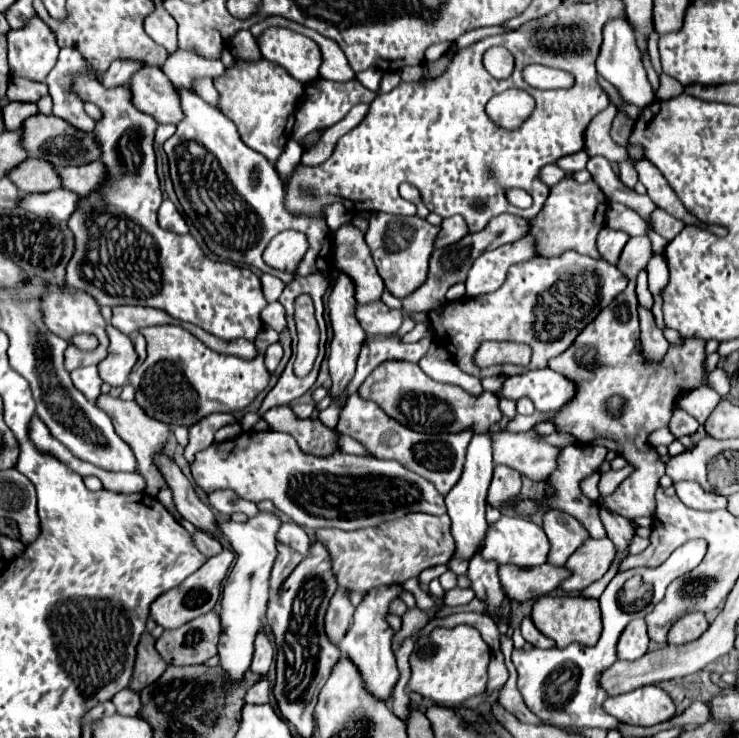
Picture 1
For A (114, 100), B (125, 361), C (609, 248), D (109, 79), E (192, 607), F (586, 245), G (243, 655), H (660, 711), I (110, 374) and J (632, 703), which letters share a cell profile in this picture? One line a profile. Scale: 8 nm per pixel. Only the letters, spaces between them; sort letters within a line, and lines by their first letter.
A
B I
C
D
E
F
G
H J

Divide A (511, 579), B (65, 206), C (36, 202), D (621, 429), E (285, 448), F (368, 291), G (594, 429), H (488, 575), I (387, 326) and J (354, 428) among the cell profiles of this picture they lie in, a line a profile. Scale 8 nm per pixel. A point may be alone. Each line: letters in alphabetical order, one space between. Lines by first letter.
A
B C
D G
E
F
H
I
J

